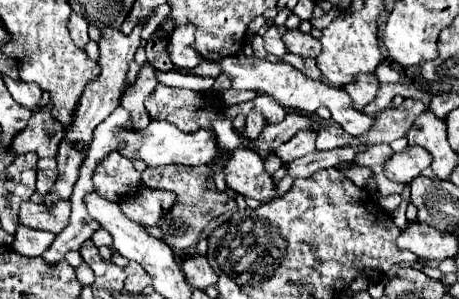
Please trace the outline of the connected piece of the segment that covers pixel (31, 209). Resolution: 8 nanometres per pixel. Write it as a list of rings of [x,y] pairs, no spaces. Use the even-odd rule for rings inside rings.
[[[30,200],[30,202],[24,202],[24,206],[20,208],[18,222],[24,226],[60,234],[68,226],[68,218],[70,218],[70,202],[58,200],[52,206],[44,206]]]

